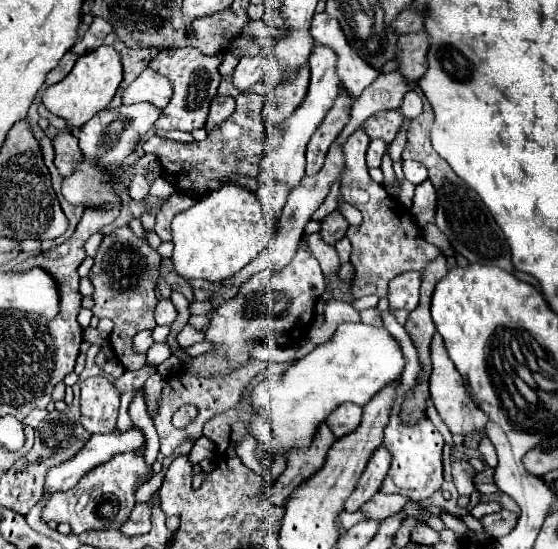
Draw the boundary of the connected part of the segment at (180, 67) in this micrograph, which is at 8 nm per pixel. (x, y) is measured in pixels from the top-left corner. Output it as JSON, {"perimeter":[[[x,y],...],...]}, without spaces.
{"perimeter":[[[187,46],[183,50],[161,50],[153,60],[151,60],[151,68],[157,70],[159,74],[171,78],[173,82],[173,98],[167,104],[167,108],[163,110],[159,122],[155,122],[157,130],[183,130],[183,132],[193,132],[203,128],[207,114],[209,114],[209,106],[211,100],[217,94],[217,86],[221,82],[219,78],[219,54],[217,58],[203,58],[199,54],[199,50]]]}

